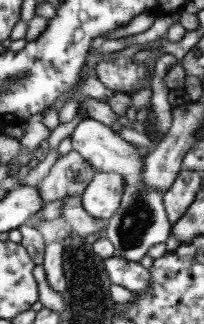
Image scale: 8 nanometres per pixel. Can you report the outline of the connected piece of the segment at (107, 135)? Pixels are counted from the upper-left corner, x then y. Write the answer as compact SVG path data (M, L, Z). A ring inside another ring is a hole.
M89 117L75 125L69 139L71 139L71 149L77 151L91 165L91 173L119 173L123 177L123 195L121 195L119 209L107 221L103 235L115 247L113 253L115 257L123 257L139 263L139 259L147 255L151 245L167 241L173 227L173 223L167 219L167 213L163 209L163 193L149 189L143 181L145 157L139 155L139 149L127 143L125 139L121 139L119 133L115 133L111 127Z

